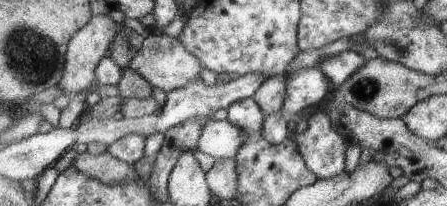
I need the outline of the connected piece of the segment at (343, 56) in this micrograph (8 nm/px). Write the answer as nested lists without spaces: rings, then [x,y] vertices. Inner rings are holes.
[[[354,50],[328,57],[320,67],[327,74],[335,90],[342,86],[353,74],[356,74],[369,61]]]

